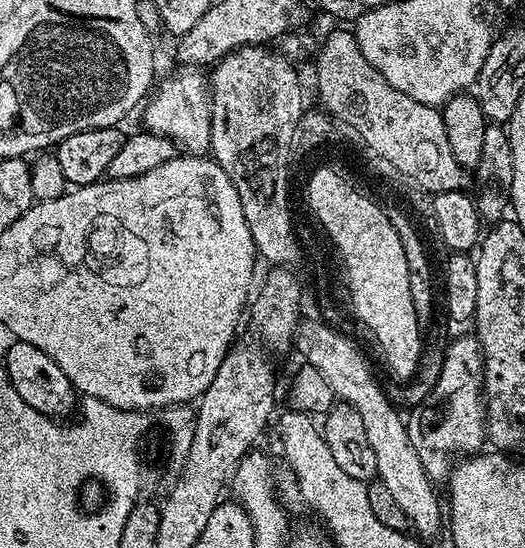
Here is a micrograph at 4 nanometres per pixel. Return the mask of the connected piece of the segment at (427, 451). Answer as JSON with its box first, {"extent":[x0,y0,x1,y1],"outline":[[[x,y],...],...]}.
{"extent":[406,335,485,482],"outline":[[[475,335],[460,336],[445,347],[438,382],[434,382],[424,401],[407,413],[406,423],[410,446],[414,446],[419,461],[433,482],[447,481],[457,458],[479,453],[485,447],[484,351]]]}

